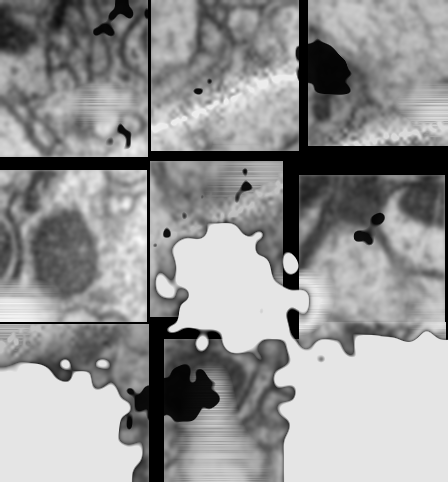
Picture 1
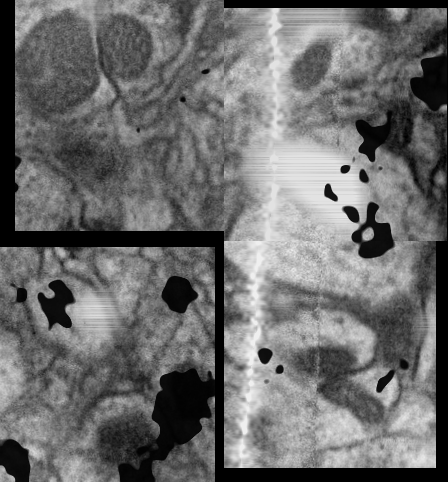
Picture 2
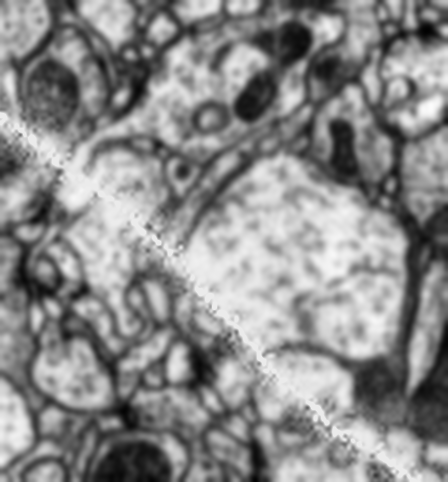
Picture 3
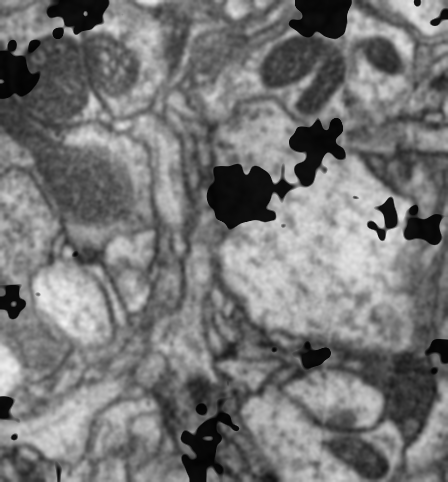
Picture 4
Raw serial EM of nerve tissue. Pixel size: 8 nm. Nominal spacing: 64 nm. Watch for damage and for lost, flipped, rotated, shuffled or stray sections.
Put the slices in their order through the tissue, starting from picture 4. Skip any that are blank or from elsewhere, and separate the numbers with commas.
4, 2, 3, 1

